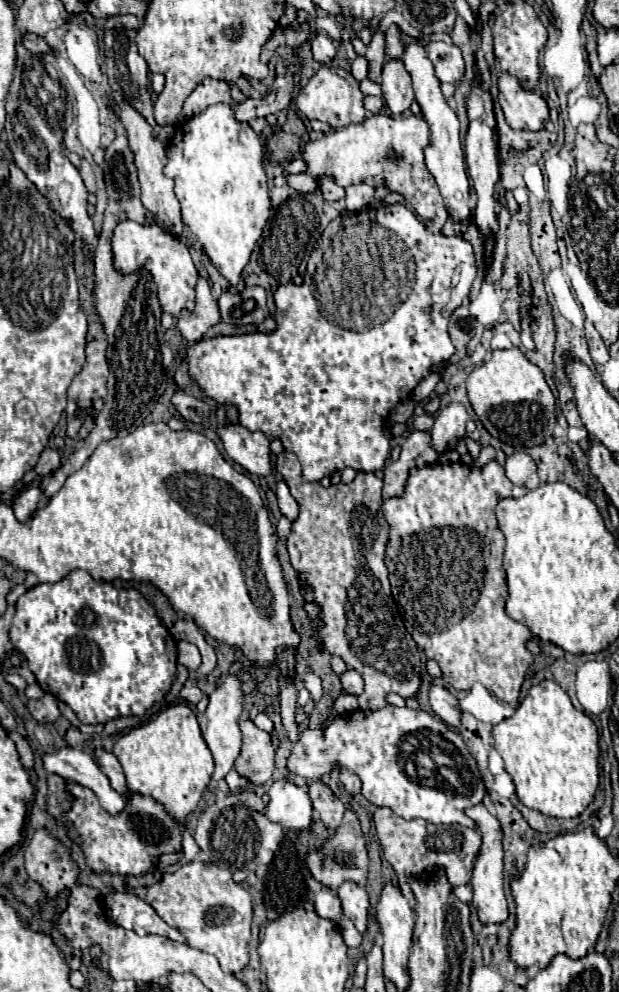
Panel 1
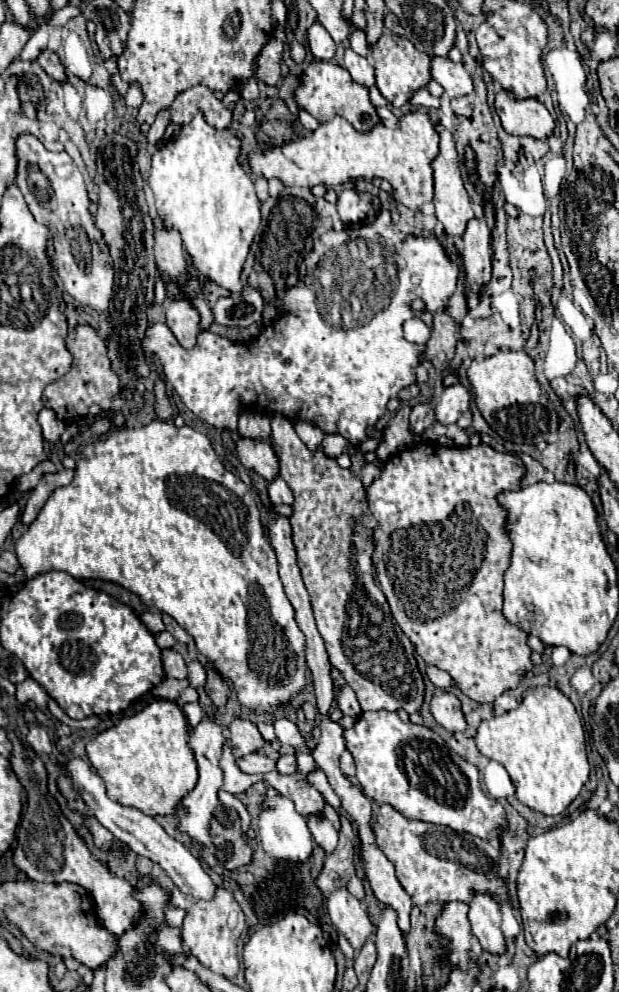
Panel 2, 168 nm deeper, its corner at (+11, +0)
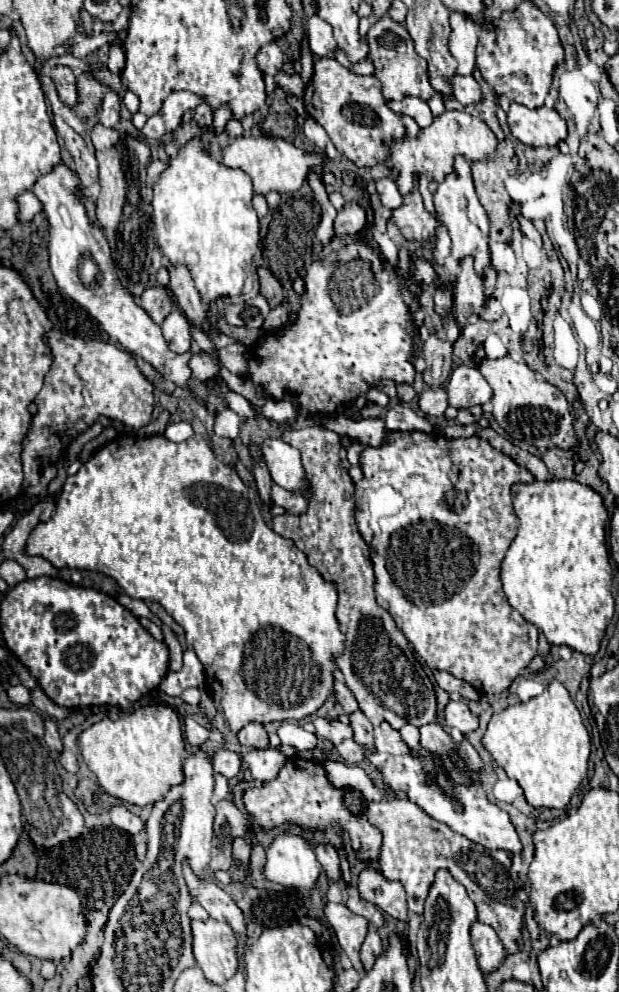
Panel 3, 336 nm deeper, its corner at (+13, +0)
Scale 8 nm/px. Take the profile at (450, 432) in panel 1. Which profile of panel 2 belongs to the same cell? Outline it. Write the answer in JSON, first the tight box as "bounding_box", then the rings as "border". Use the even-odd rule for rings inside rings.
{"bounding_box":[435,383,471,425],"border":[[[455,383],[443,389],[441,399],[435,405],[435,415],[437,421],[443,425],[455,423],[459,419],[461,413],[465,413],[469,409],[471,403],[471,389],[465,387],[463,383]]]}

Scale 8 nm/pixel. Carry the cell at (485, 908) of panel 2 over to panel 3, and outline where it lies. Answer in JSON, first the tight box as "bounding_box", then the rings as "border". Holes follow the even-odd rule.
{"bounding_box":[471,921,505,973],"border":[[[475,921],[471,925],[471,943],[477,953],[477,961],[483,973],[497,969],[505,959],[505,947],[491,925]]]}

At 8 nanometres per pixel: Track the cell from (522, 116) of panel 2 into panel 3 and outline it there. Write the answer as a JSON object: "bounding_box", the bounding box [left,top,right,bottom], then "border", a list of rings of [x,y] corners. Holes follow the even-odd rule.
{"bounding_box":[507,103,567,145],"border":[[[511,103],[507,111],[507,123],[515,139],[525,145],[557,145],[567,137],[567,125],[555,109],[537,107],[527,109],[525,105]]]}

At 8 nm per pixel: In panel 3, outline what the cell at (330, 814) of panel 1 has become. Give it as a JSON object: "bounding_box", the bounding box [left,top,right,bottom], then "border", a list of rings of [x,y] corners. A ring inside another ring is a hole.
{"bounding_box":[315,845,341,881],"border":[[[315,845],[315,855],[317,861],[321,863],[323,871],[329,875],[331,881],[337,881],[341,877],[341,869],[339,869],[339,855],[335,851],[333,845]]]}

